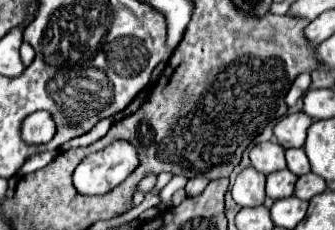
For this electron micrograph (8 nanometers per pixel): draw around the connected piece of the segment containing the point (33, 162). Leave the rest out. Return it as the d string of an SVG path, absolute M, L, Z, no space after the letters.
M53 150L53 152L43 152L43 154L33 154L33 156L29 156L29 160L25 160L25 164L19 168L19 172L17 172L17 176L21 178L21 176L25 176L25 174L29 174L29 172L35 172L35 170L39 170L39 168L43 168L43 166L47 166L55 156L59 154L59 150Z

